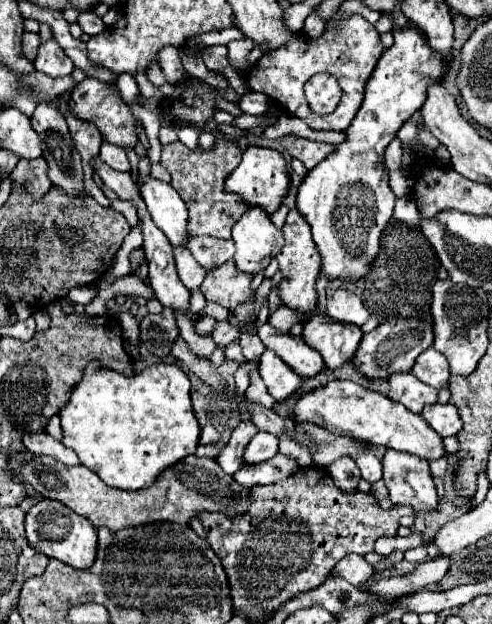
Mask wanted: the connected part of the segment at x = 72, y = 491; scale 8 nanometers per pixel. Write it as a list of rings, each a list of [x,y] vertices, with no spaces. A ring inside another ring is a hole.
[[[37,456],[33,462],[25,464],[21,474],[43,498],[59,500],[75,514],[91,520],[93,526],[105,526],[109,530],[123,530],[153,522],[175,522],[189,526],[189,520],[197,518],[201,512],[221,512],[229,518],[235,518],[247,512],[251,492],[249,488],[239,486],[233,476],[225,474],[215,458],[199,456],[187,456],[179,460],[177,466],[167,468],[167,472],[159,476],[159,482],[155,482],[155,486],[137,492],[109,488],[85,466],[69,468],[47,456]]]

